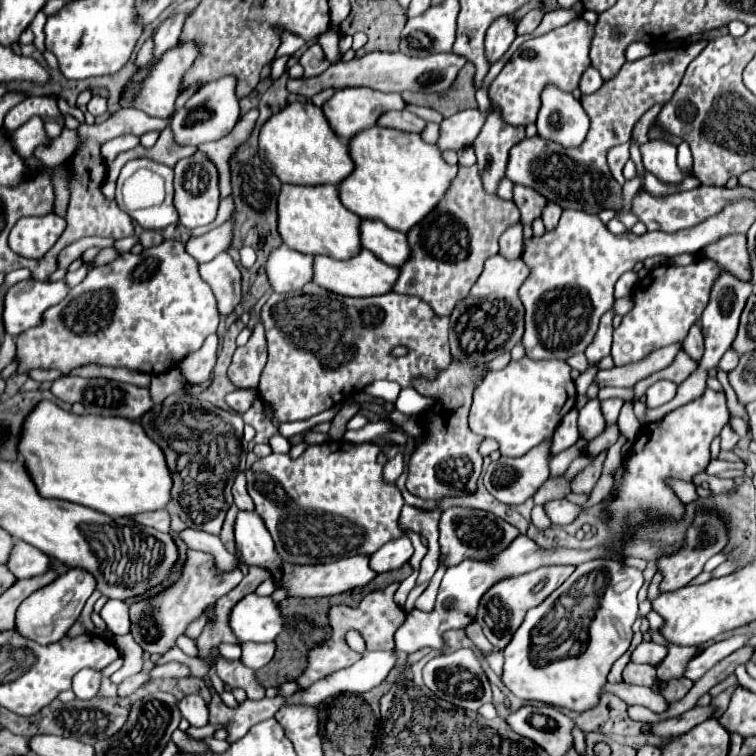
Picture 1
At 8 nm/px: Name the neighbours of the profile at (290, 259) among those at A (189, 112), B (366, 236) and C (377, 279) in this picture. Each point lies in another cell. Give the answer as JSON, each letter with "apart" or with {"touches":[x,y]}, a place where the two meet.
{"A":"apart","B":"apart","C":{"touches":[313,268]}}

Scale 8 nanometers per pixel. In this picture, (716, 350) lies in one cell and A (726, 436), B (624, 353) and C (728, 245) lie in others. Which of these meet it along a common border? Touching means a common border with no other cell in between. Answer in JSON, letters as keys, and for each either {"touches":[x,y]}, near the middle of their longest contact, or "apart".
{"A":"apart","B":{"touches":[709,295]},"C":{"touches":[734,275]}}

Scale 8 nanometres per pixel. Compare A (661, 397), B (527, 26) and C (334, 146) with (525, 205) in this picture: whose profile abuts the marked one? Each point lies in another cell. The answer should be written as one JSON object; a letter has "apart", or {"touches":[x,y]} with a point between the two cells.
{"A":"apart","B":"apart","C":"apart"}

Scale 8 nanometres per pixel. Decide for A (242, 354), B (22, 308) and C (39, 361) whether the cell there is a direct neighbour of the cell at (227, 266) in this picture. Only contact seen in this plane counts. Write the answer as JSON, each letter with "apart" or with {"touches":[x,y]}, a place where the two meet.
{"A":"apart","B":"apart","C":{"touches":[210,289]}}

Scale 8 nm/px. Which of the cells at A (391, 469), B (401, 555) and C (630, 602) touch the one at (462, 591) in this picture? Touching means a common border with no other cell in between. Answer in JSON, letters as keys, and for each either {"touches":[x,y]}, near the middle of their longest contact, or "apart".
{"A":"apart","B":"apart","C":{"touches":[597,558]}}

